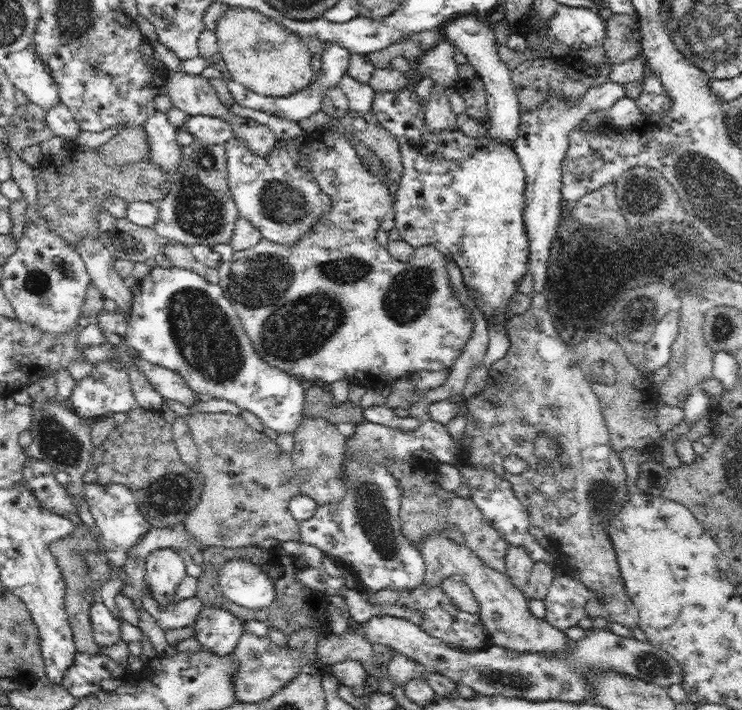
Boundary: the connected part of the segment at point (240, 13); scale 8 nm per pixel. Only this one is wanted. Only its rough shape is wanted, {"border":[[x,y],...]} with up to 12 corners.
{"border":[[231,7],[214,31],[227,77],[266,97],[311,86],[309,44]]}

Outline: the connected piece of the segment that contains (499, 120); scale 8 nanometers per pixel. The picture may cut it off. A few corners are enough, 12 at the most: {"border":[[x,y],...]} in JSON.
{"border":[[450,19],[445,40],[485,85],[489,137],[513,146],[522,113],[494,26]]}

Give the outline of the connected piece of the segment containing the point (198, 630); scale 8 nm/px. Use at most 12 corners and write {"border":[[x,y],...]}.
{"border":[[206,605],[190,625],[201,646],[233,652],[244,632],[232,611]]}

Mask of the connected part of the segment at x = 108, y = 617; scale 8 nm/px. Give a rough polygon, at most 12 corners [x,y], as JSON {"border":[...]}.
{"border":[[96,600],[90,610],[95,641],[103,648],[120,637],[120,621]]}

